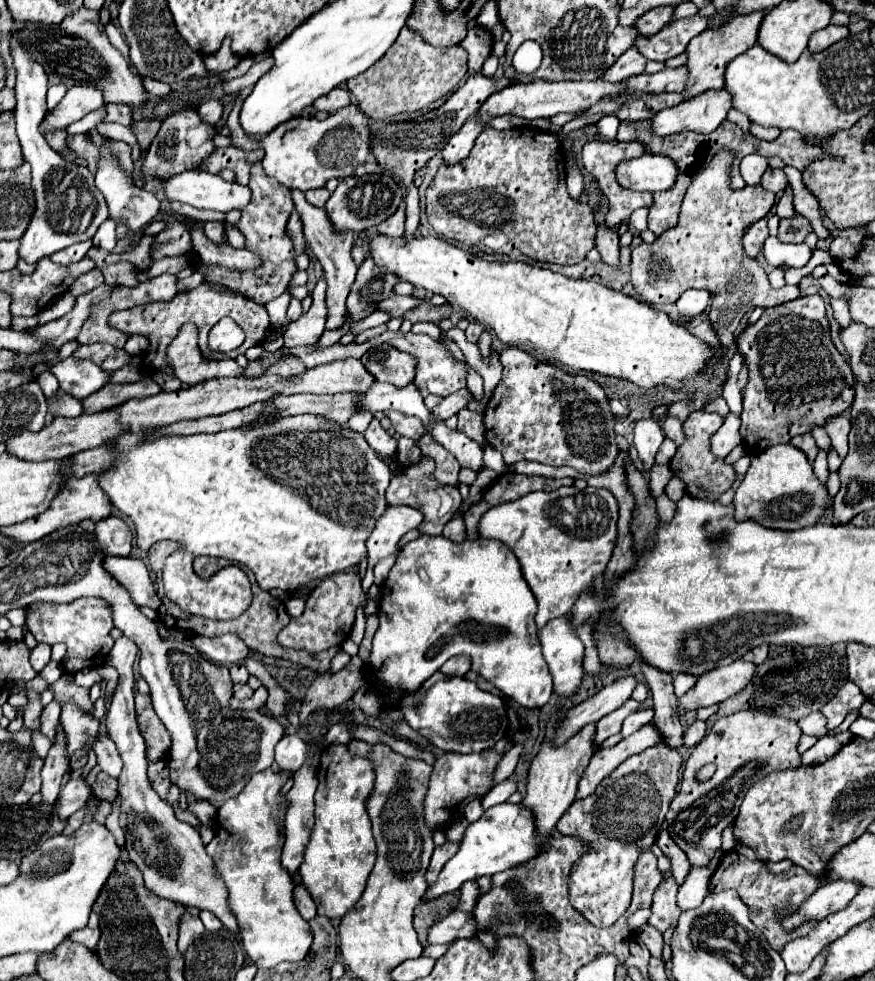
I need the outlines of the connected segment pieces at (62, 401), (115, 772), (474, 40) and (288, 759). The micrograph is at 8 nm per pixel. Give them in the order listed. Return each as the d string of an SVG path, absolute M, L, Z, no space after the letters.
M58 390L54 392L50 398L48 398L48 412L58 418L58 416L64 416L64 418L76 418L80 414L84 414L84 406L82 406L82 400Z
M98 736L92 750L96 752L98 758L98 766L102 772L118 778L120 776L120 768L122 768L122 760L118 754L118 748L114 746L110 736Z
M474 26L468 30L468 36L462 40L462 48L468 52L468 68L474 72L482 70L482 64L486 60L486 56L492 52L492 32L482 28L482 26Z
M286 734L278 744L276 744L276 764L280 770L286 772L296 772L306 758L308 758L310 746L296 734Z

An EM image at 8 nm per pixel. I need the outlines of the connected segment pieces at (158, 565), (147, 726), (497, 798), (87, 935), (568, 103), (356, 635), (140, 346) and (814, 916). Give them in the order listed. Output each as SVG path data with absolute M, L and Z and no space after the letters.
M162 540L162 542L154 544L154 546L148 550L148 558L151 568L156 573L157 594L161 596L161 600L163 590L162 568L164 565L164 558L166 558L168 554L172 554L176 548L178 548L178 544L176 544L176 542L170 542L170 540Z
M136 690L136 712L138 712L138 728L146 740L146 760L148 762L160 762L162 756L170 750L170 734L164 728L162 720L152 710L152 700L146 694L140 694Z
M508 778L508 780L504 780L504 782L496 784L496 786L492 788L492 792L488 792L488 794L482 798L482 806L488 810L490 806L502 804L502 802L506 802L506 800L508 800L508 796L510 796L510 794L514 794L514 792L516 792L516 780Z
M90 914L90 920L88 920L86 928L70 934L70 940L78 942L78 944L84 944L90 950L96 950L98 938L100 938L100 928L98 928L98 916L96 914Z
M534 80L530 84L512 84L496 94L492 94L478 110L480 124L486 124L490 118L500 114L512 114L520 116L524 120L536 120L536 118L550 118L560 112L574 112L578 108L590 108L602 96L610 96L614 92L622 92L622 84L610 84L604 80L582 80L582 82L552 82L552 80Z
M358 607L356 611L356 618L353 624L352 630L349 634L350 638L354 643L360 645L364 634L365 634L365 623L366 623L366 616L364 614L364 610L361 607Z
M131 335L127 340L124 350L131 355L137 355L140 352L140 355L146 351L146 348L149 347L149 342L145 336L142 335Z
M838 882L838 884L826 884L820 886L810 900L804 900L796 912L780 916L780 924L786 932L796 930L802 922L808 920L822 920L830 912L838 912L850 904L850 900L858 894L858 884Z

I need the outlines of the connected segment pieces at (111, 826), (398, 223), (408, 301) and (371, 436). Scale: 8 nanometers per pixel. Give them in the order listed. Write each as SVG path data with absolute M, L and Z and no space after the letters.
M116 800L116 802L112 804L112 812L106 818L105 827L111 831L116 839L116 842L118 842L118 845L122 848L122 842L124 842L124 832L122 832L120 824L118 824L118 808L120 808L120 800Z
M398 208L398 212L394 212L394 216L390 216L388 220L384 220L378 226L378 232L392 236L392 238L398 238L404 234L404 220L406 220L406 214L402 212L402 208Z
M392 294L390 298L386 298L380 304L380 310L386 310L386 312L390 312L392 318L398 318L398 316L404 316L404 312L420 306L422 302L424 300L418 298L418 296L414 296L414 294L412 296L396 296L396 294Z
M374 418L372 424L368 426L368 430L364 432L366 442L376 450L376 454L380 458L394 458L396 450L398 450L398 442L380 426L380 422Z

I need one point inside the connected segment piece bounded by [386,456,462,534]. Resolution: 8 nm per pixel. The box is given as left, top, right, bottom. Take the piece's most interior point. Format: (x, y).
(414, 487)

